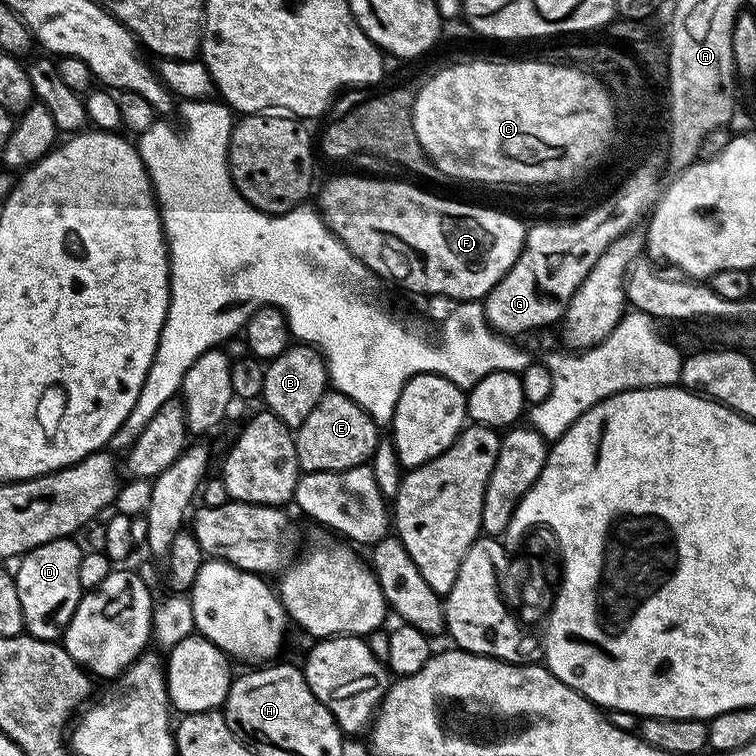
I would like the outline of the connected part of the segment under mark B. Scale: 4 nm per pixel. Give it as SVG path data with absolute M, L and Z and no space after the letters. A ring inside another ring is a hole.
M296 342L282 354L278 354L276 359L267 361L262 382L263 407L282 418L288 428L295 430L302 426L302 422L306 422L306 414L310 414L310 410L318 406L329 388L328 363L324 357L317 349Z

